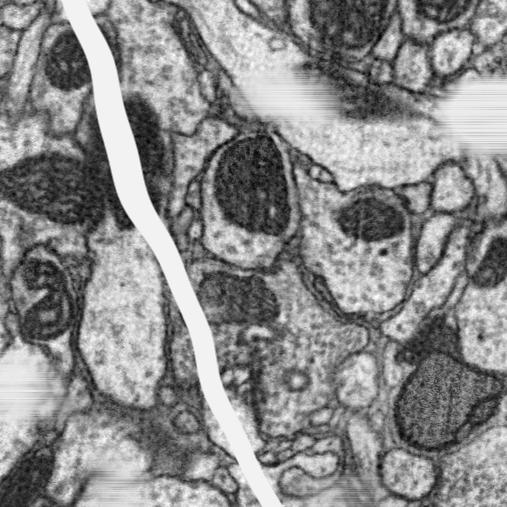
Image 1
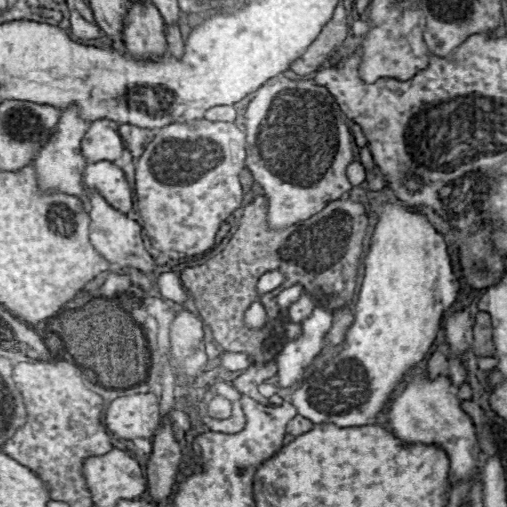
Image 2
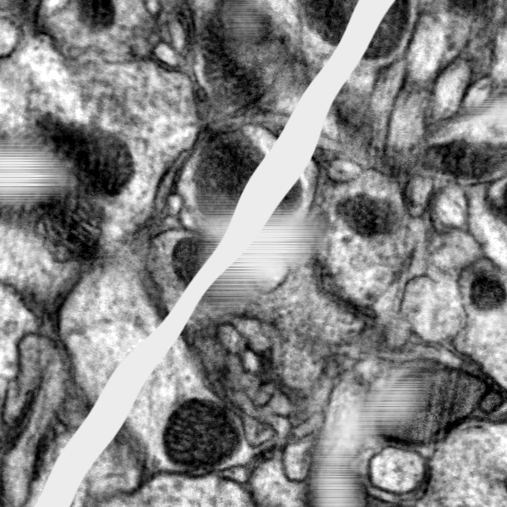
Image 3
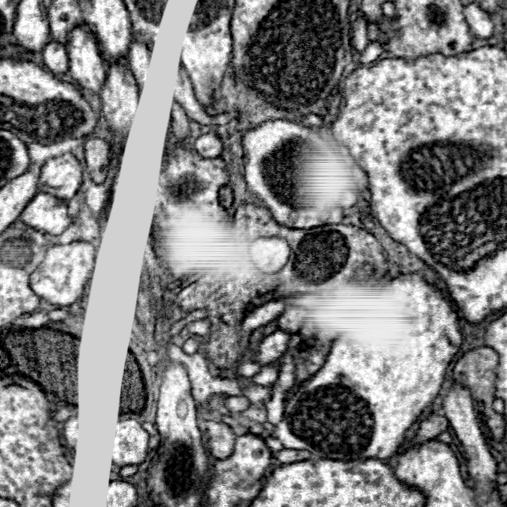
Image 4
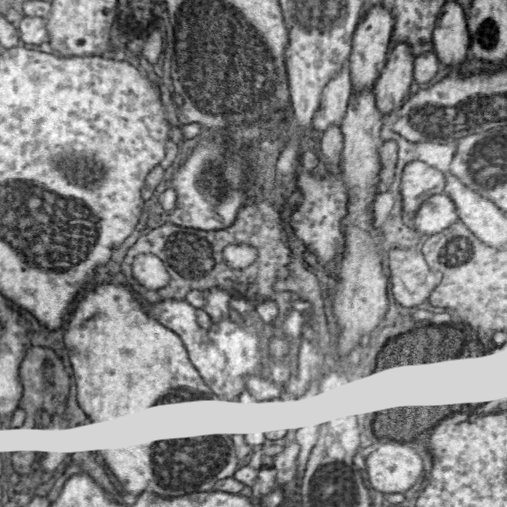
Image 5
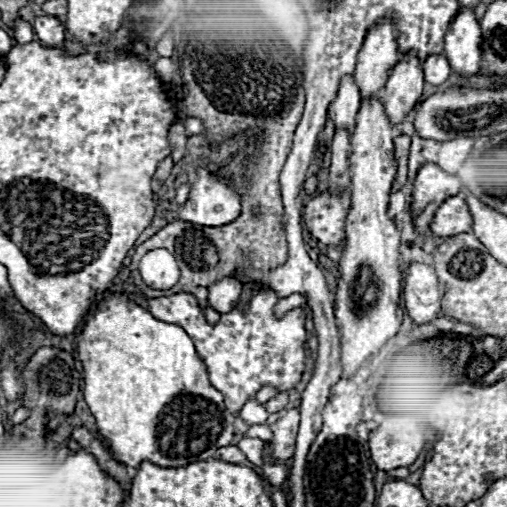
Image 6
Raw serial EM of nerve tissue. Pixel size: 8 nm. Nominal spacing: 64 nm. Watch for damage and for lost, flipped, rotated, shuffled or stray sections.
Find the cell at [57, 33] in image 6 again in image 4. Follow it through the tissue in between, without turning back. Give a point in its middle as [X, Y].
[478, 22]

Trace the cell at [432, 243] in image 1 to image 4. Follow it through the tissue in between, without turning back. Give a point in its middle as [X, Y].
[45, 215]

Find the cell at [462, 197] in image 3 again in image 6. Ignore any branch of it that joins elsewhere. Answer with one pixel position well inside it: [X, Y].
[432, 187]

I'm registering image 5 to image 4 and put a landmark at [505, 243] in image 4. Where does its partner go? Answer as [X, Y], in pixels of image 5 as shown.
[13, 241]

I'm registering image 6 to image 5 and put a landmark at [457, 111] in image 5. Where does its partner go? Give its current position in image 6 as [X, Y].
[468, 112]

